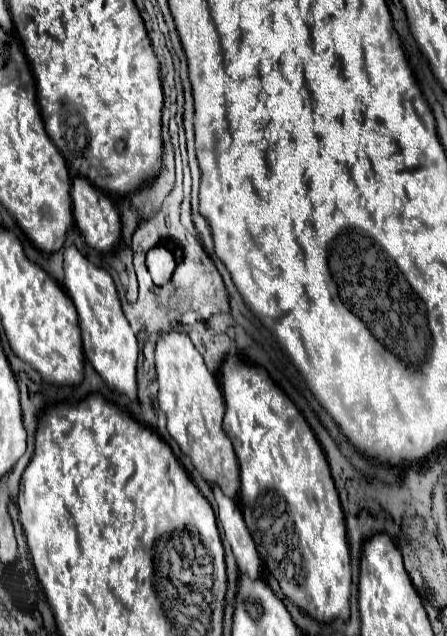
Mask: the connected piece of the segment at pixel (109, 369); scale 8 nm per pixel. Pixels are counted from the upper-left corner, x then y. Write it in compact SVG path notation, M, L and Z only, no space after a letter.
M76 245L68 247L64 253L64 281L66 293L76 305L78 311L78 325L82 333L84 355L98 371L98 375L108 383L112 389L136 399L136 359L138 359L138 341L132 333L122 305L114 287L112 277L104 271L94 267L78 249Z

